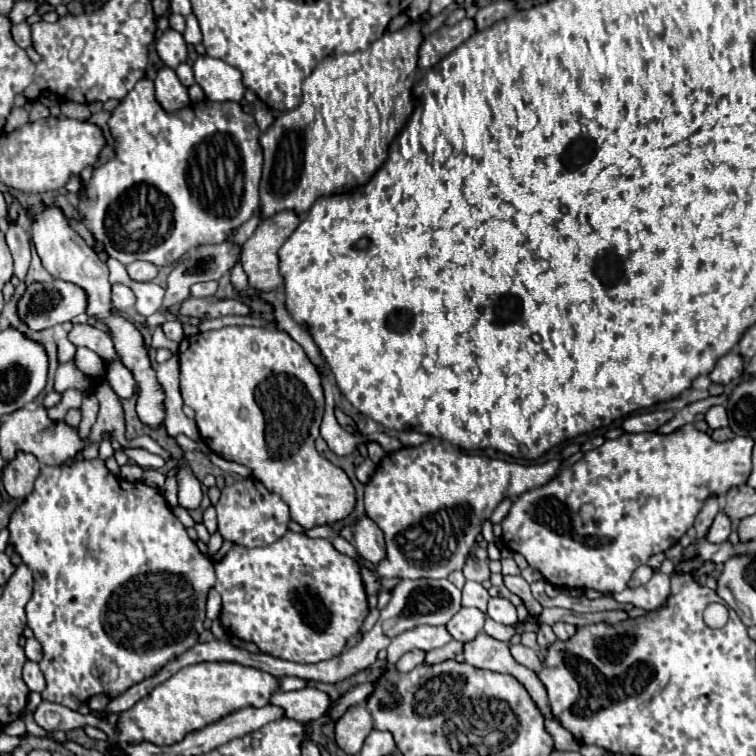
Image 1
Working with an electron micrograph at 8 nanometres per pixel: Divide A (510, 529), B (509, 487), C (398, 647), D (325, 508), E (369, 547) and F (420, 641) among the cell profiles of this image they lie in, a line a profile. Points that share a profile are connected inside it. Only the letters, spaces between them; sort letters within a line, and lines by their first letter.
A
B
C F
D
E

